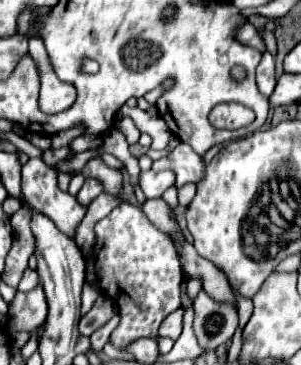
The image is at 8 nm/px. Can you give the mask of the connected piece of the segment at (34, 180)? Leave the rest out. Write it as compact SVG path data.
M29 159L25 165L23 165L23 173L21 173L21 193L25 193L25 201L35 209L35 211L41 211L45 217L49 217L55 227L65 233L67 237L75 237L75 231L77 227L81 225L83 217L85 217L85 211L87 207L81 205L77 201L75 195L69 195L69 193L63 193L57 185L57 177L55 177L55 171L43 163L43 159Z

